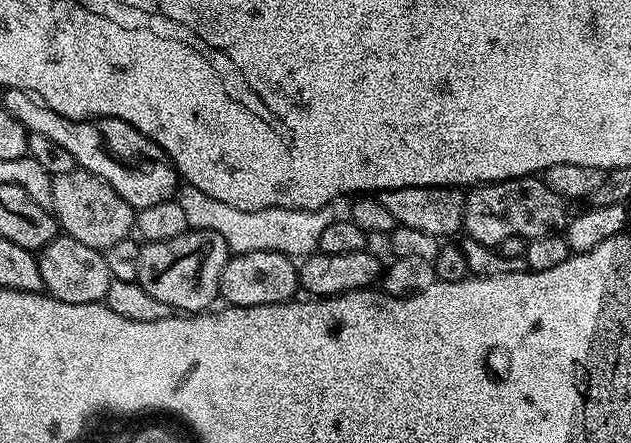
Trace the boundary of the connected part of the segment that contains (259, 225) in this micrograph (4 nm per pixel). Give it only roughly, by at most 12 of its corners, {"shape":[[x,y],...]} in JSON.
{"shape":[[202,189],[174,198],[191,230],[218,233],[237,255],[307,257],[332,205],[243,211]]}

